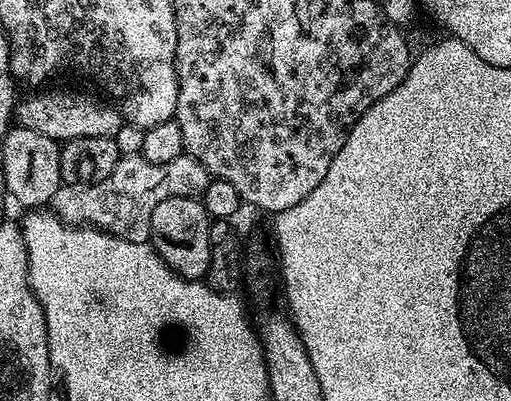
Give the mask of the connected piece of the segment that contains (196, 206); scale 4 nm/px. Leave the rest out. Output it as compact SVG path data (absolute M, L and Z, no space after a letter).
M195 196L167 198L151 213L148 243L163 262L184 280L201 280L211 262L211 217L204 203Z

